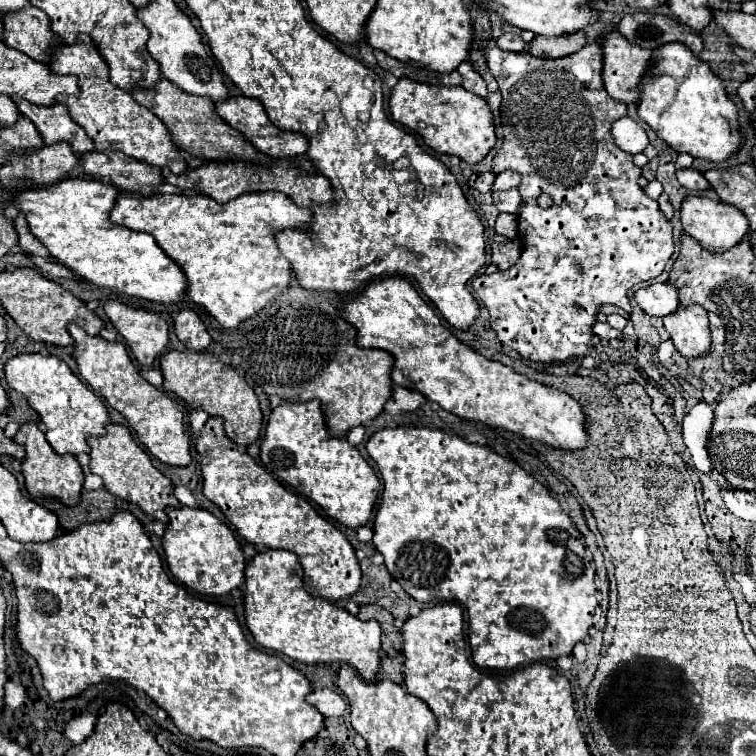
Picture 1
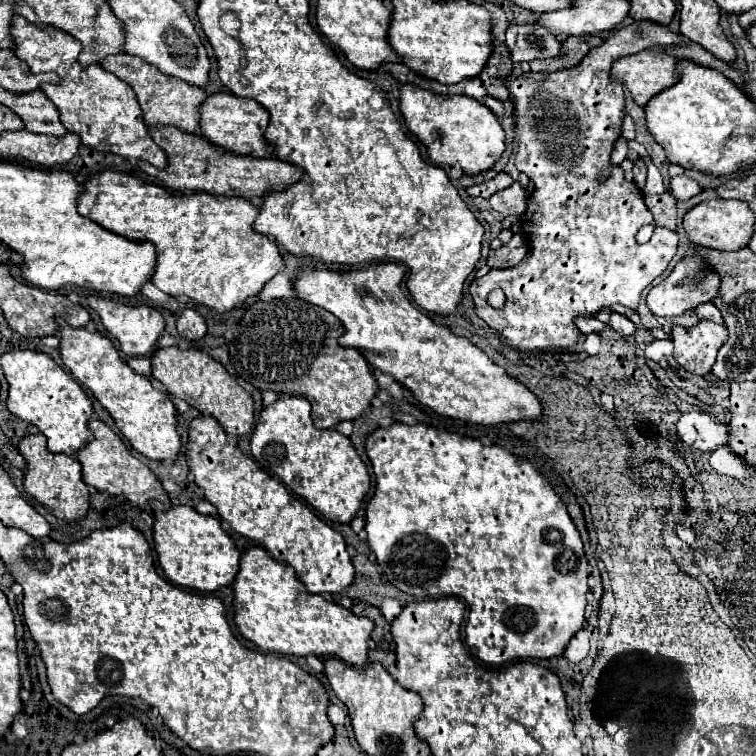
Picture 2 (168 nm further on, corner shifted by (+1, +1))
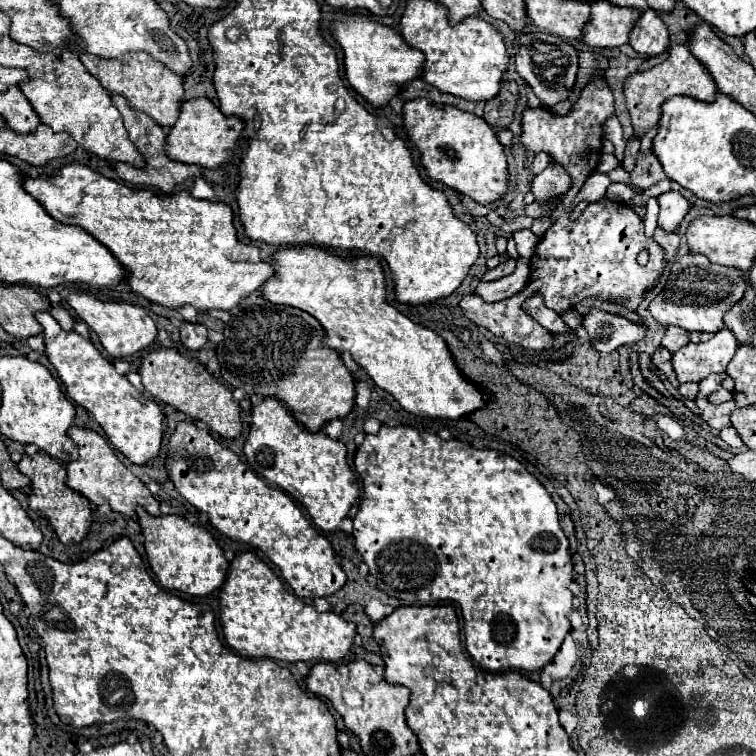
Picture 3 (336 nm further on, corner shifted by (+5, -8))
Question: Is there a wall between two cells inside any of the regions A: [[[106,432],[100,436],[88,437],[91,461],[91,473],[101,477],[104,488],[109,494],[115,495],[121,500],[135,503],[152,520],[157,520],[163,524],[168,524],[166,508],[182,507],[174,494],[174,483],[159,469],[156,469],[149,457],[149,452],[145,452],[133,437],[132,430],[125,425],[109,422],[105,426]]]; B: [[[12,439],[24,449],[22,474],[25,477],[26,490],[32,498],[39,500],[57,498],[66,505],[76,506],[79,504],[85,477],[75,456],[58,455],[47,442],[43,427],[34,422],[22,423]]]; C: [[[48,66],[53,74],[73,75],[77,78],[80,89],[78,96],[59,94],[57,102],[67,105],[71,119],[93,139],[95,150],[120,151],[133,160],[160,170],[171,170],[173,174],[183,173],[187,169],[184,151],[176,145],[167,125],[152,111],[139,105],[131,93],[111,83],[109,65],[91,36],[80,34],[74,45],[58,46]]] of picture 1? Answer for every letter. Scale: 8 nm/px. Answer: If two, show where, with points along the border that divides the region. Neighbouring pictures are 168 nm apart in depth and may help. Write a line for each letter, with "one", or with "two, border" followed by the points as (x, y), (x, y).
A: one
B: one
C: one

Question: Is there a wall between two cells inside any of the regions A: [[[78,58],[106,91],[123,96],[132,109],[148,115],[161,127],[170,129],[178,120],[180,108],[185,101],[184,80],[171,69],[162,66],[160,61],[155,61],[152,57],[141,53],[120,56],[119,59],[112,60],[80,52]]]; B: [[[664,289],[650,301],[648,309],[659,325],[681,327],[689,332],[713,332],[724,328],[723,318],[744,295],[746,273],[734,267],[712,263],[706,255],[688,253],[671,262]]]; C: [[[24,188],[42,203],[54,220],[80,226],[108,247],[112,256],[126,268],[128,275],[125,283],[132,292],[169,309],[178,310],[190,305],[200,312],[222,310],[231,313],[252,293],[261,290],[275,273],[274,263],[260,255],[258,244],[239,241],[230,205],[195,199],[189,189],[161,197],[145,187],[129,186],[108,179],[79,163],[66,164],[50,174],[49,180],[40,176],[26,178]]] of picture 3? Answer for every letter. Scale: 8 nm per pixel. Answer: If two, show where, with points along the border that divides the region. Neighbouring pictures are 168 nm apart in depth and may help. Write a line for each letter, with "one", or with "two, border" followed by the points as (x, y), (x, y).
A: one
B: one
C: one

